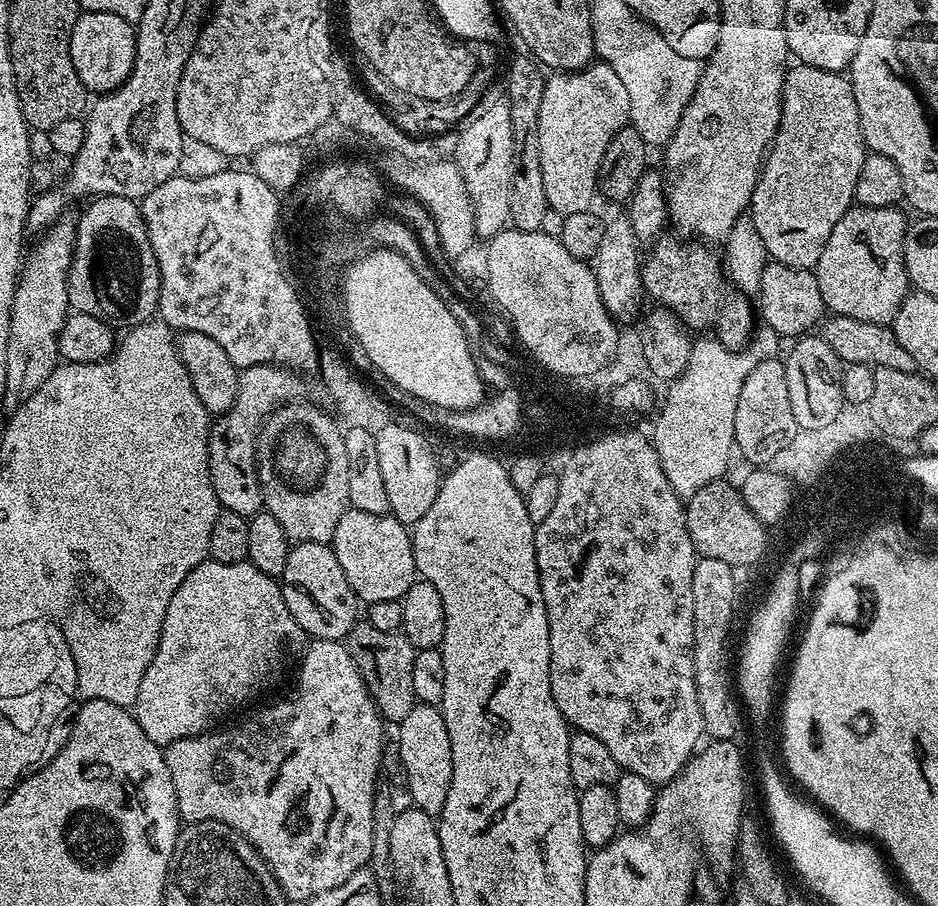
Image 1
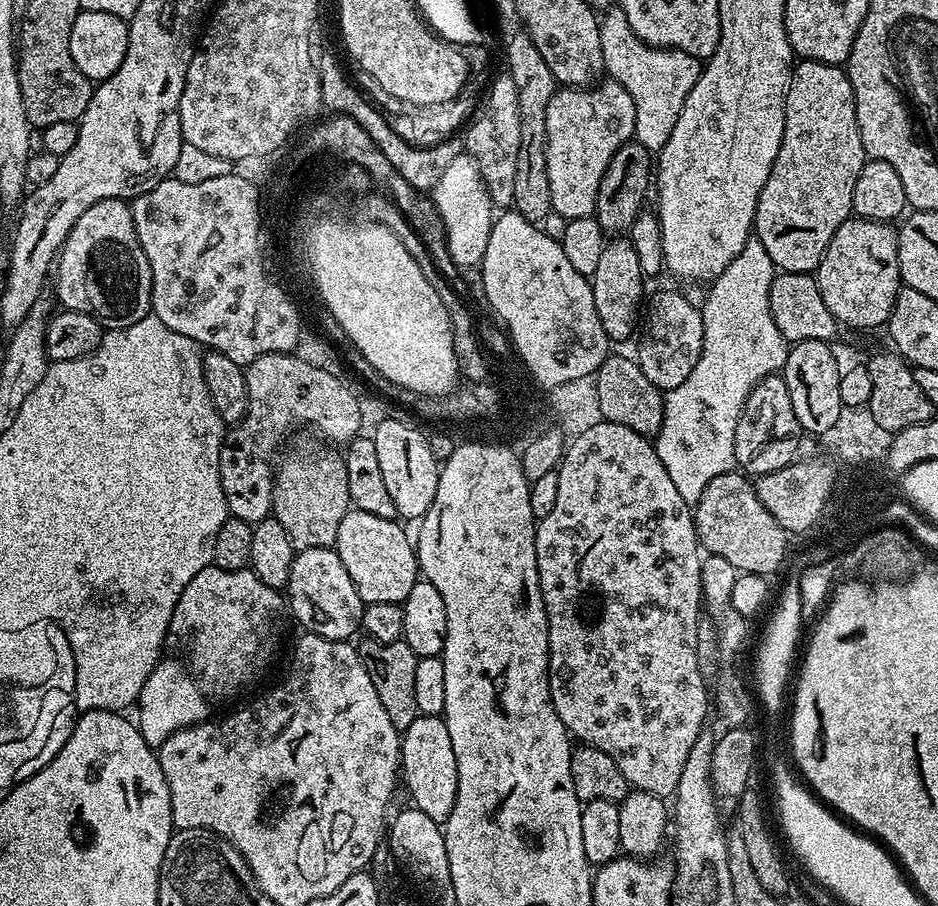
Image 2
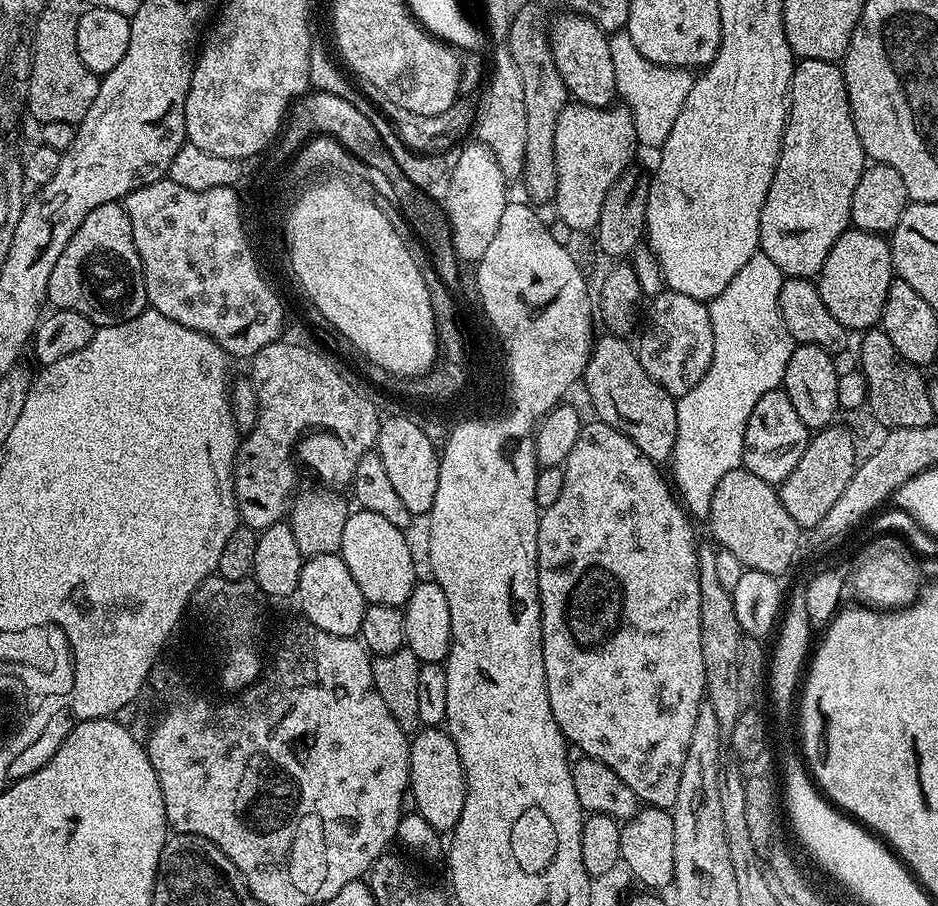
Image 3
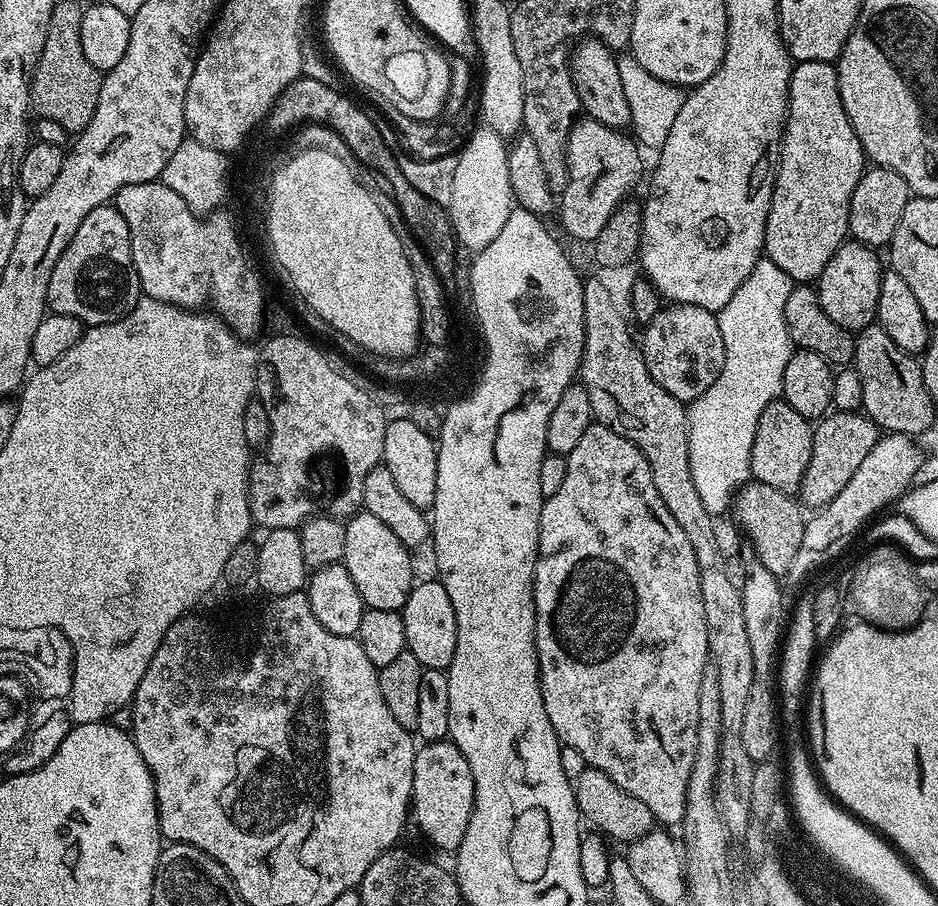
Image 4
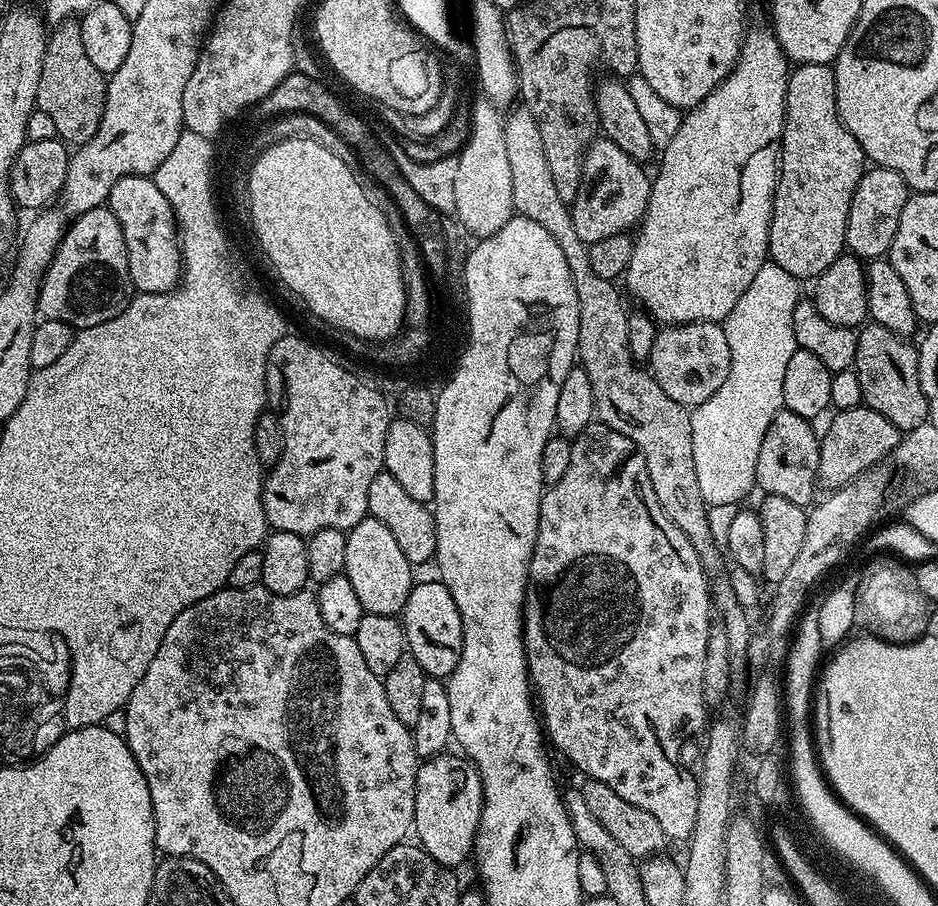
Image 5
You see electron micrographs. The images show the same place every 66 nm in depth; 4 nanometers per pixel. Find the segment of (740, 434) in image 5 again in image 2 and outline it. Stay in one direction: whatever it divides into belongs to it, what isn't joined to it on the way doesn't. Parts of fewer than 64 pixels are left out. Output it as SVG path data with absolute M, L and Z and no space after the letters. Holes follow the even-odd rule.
M749 238L746 246L742 246L742 250L738 250L738 258L734 258L734 262L730 262L730 266L726 266L726 270L722 270L722 274L717 280L711 281L709 288L712 289L709 290L708 297L705 298L704 304L702 303L700 308L702 326L704 327L702 354L694 366L690 378L686 378L686 382L682 382L682 386L667 389L662 426L654 437L654 443L658 458L662 458L662 466L666 466L666 474L670 474L670 479L674 481L674 486L678 486L678 494L682 494L682 498L689 506L695 506L698 498L702 498L702 490L706 490L706 482L710 482L710 478L718 478L718 474L726 474L733 471L736 464L734 430L738 430L738 418L742 414L742 406L746 402L750 390L754 390L754 386L758 386L758 382L762 382L762 378L777 375L783 369L788 357L790 342L782 334L782 330L778 330L778 326L774 326L774 314L770 314L770 286L774 282L777 271L776 263L772 261L770 254L766 254L766 246L762 246L762 242L758 239Z

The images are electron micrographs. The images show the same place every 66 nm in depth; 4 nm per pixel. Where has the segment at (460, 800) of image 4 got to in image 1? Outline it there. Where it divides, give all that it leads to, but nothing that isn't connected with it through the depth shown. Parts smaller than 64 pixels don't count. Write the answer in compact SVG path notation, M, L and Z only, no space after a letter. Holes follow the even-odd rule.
M416 703L406 714L406 718L398 726L400 732L400 760L404 763L404 776L408 779L408 796L415 807L420 808L432 817L439 817L442 806L446 802L446 794L452 781L452 747L448 723L444 721L444 713L435 704Z

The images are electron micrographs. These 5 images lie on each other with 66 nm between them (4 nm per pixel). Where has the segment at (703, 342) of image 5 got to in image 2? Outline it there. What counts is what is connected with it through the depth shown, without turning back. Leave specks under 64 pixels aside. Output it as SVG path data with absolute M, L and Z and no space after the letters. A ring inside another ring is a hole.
M656 292L652 296L652 301L649 304L647 302L646 310L647 306L648 313L646 311L643 313L642 327L638 332L640 349L634 353L634 359L640 365L642 374L646 374L646 378L650 378L650 382L654 387L667 390L682 386L682 382L686 382L686 378L690 378L690 374L702 354L704 327L702 326L700 308L697 305L692 305L680 292Z

